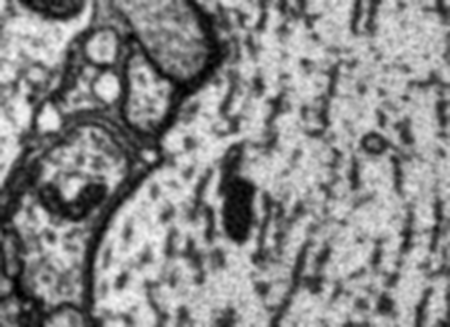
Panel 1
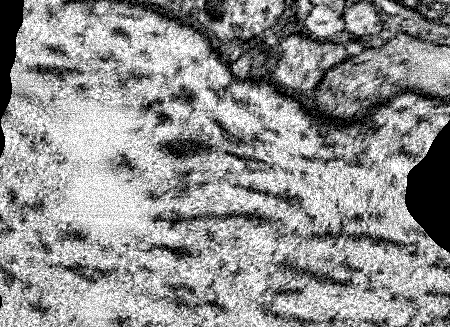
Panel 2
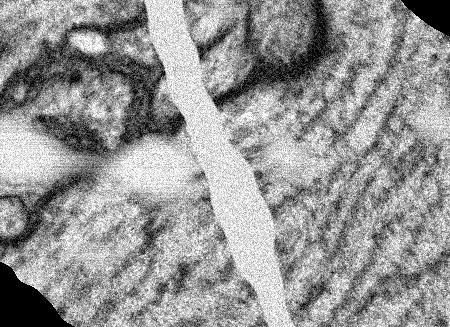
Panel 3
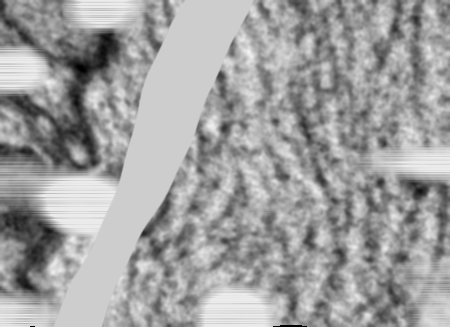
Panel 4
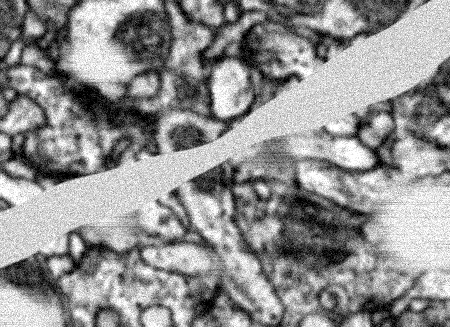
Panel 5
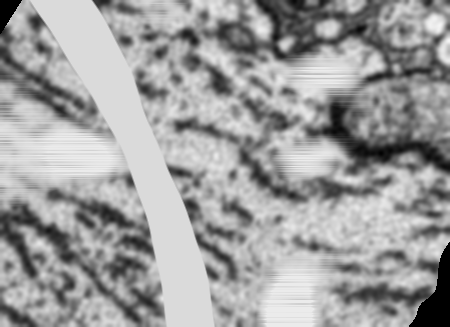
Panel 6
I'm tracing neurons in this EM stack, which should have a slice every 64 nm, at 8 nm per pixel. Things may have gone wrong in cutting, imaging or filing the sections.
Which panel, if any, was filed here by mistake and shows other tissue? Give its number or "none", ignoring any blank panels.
5

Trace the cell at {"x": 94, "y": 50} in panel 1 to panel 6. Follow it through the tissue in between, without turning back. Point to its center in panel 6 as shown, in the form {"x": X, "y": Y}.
{"x": 448, "y": 51}

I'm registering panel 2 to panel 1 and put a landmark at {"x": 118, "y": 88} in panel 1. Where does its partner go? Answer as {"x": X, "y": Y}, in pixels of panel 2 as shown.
{"x": 319, "y": 32}

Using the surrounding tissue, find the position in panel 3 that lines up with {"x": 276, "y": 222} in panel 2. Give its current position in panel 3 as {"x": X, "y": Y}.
{"x": 358, "y": 181}

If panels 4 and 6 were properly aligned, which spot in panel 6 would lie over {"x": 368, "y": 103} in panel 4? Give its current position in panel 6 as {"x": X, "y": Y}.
{"x": 159, "y": 314}

